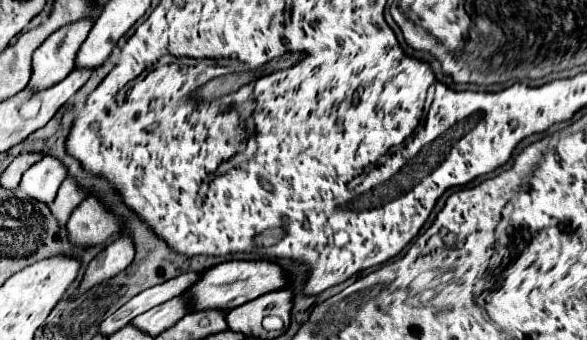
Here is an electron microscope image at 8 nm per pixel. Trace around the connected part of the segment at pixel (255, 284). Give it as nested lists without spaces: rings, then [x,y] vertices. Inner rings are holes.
[[[233,260],[233,262],[223,262],[209,270],[203,270],[199,274],[199,280],[193,286],[189,286],[181,296],[187,300],[187,308],[191,312],[201,312],[201,310],[227,312],[261,294],[279,290],[285,284],[287,284],[287,280],[285,280],[281,268],[269,260]]]

